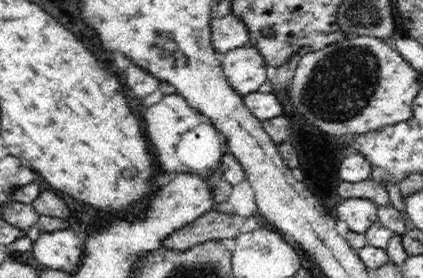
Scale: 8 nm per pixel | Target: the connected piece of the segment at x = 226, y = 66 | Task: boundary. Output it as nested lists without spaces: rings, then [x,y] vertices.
[[[254,47],[235,48],[220,54],[220,60],[226,79],[240,95],[257,92],[267,82],[266,61]]]

